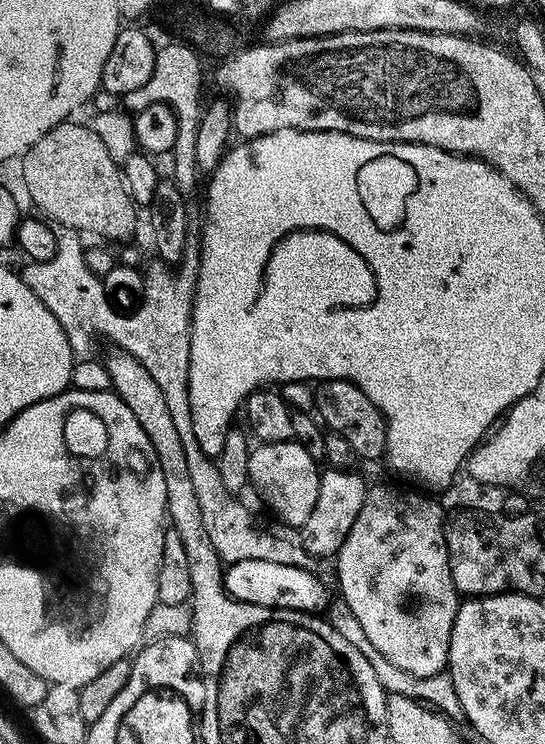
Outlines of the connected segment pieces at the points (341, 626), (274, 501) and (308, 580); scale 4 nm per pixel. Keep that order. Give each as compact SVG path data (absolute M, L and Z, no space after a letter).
M343 602L331 605L330 623L334 626L334 630L338 630L338 634L342 634L342 638L346 638L346 642L350 642L350 646L354 646L354 650L358 650L358 654L362 654L362 658L366 658L366 662L370 662L370 666L374 666L374 674L378 674L378 682L382 682L384 691L389 696L417 700L420 704L447 716L456 724L465 721L465 711L462 708L462 702L458 699L458 692L449 673L443 672L430 678L418 678L418 674L406 674L406 670L394 666L394 662L390 662L390 658L385 658L374 646L374 642L370 642L370 638L366 638L366 629L362 626L362 622L358 622L358 618L354 618L351 608Z
M296 440L286 443L263 443L258 447L260 448L255 447L251 451L251 487L253 490L255 488L267 506L286 525L296 530L303 529L318 504L323 476L321 465L314 462L306 447Z
M249 561L231 565L225 571L225 591L247 605L305 612L308 615L327 611L332 602L327 586L311 569L281 566L274 562Z

